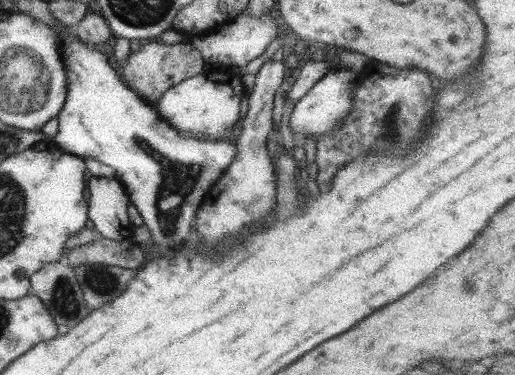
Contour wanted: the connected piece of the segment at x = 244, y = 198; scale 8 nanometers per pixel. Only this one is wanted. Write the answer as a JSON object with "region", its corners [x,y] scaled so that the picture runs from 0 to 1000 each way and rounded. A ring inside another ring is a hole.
{"region":[[[518,157],[497,195],[495,229],[480,248],[482,299],[474,307],[468,357],[456,368],[460,411],[441,456],[412,493],[408,509],[390,531],[377,584],[379,605],[390,632],[388,651],[421,653],[433,632],[460,627],[487,595],[515,579],[536,528],[536,453],[528,419],[517,395],[518,360],[536,341],[530,325],[530,264],[542,232],[553,232],[553,187],[561,168]],[[468,552],[468,557],[464,557]]]}

